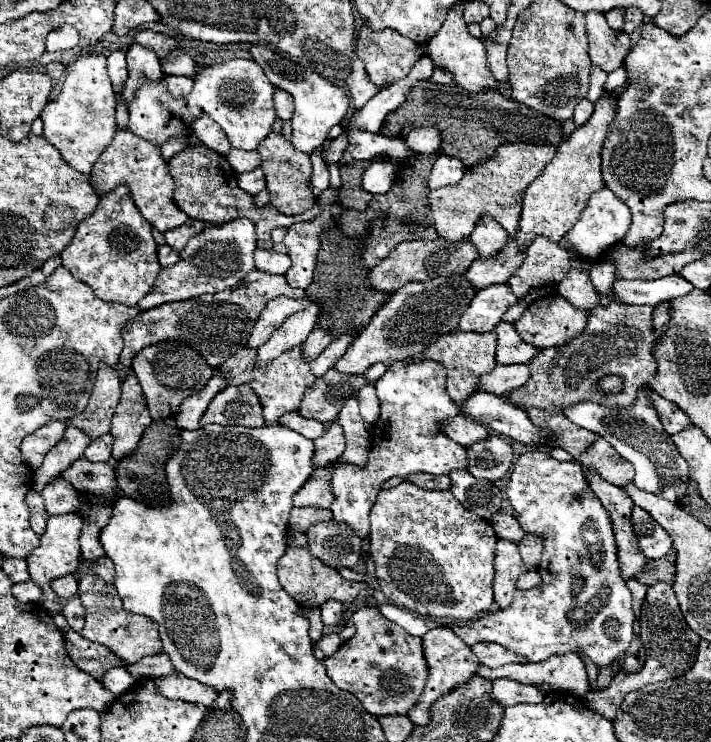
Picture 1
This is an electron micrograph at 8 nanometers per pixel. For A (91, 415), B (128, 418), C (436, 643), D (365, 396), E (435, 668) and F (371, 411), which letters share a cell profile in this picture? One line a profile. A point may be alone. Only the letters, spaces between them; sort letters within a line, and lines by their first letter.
A
B
C E
D F

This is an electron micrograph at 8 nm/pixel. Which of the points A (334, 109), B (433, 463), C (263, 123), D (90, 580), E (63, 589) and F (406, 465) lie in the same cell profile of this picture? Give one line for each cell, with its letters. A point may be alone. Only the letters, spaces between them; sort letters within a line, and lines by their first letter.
A
B F
C
D
E

